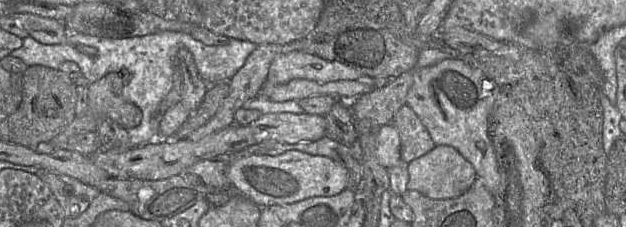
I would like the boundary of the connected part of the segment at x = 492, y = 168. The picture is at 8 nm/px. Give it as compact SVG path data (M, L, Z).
M440 61L415 69L405 105L421 120L435 146L454 148L473 168L477 179L493 195L500 183L498 164L489 136L493 88L484 75L464 62Z

